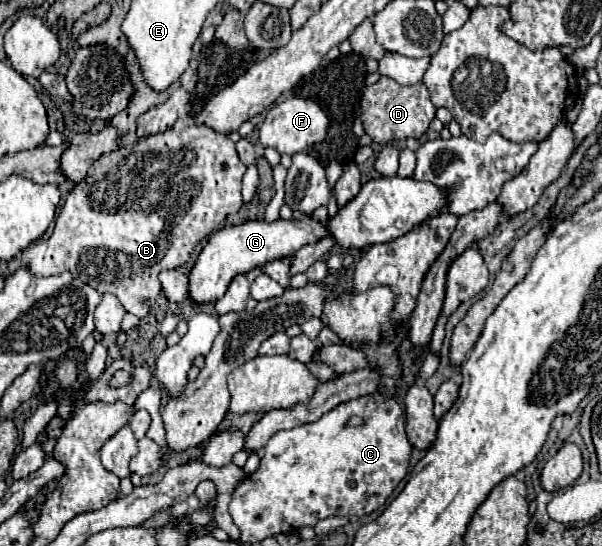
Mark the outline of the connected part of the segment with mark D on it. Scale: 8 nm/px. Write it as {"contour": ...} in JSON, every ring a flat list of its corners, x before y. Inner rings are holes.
{"contour":[[382,76,376,84,368,86,362,102,360,102,360,118,364,124,364,132,376,142,386,146,394,140,406,140,406,138,420,138,426,130,432,118,436,116,436,106,430,102,430,94,422,82,414,86,400,86,396,80]]}

